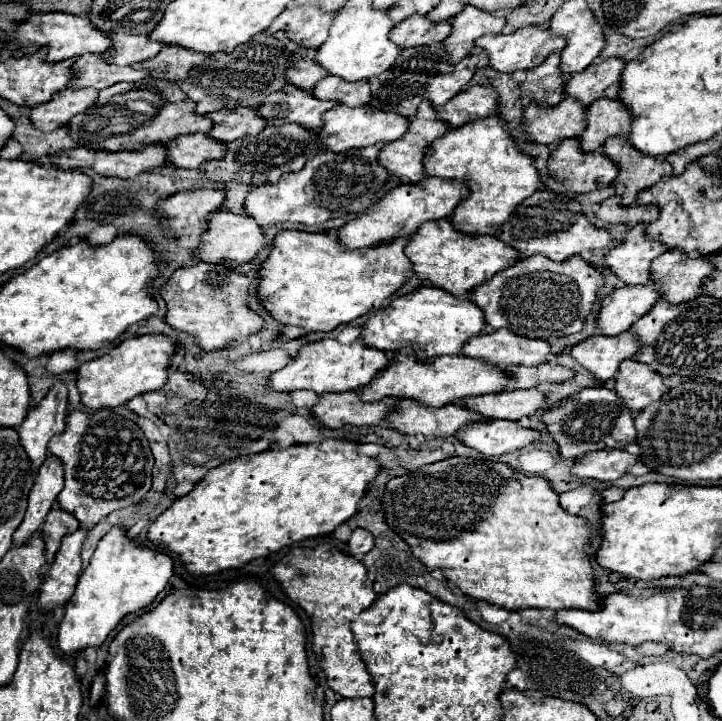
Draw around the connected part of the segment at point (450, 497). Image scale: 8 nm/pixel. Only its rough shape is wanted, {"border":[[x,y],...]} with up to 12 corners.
{"border":[[542,476],[392,478],[428,570],[508,610],[598,610],[592,538]]}

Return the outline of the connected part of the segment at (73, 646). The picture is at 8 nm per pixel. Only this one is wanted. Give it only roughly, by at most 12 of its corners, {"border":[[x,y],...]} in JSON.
{"border":[[116,524],[58,628],[66,654],[146,608],[174,560]]}

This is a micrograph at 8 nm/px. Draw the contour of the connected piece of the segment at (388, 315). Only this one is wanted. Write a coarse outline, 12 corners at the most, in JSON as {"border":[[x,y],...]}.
{"border":[[422,286],[362,326],[362,342],[418,356],[462,354],[482,308]]}

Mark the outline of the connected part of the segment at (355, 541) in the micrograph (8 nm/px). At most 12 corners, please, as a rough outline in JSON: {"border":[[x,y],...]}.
{"border":[[356,528],[348,540],[350,554],[370,552],[374,536]]}

